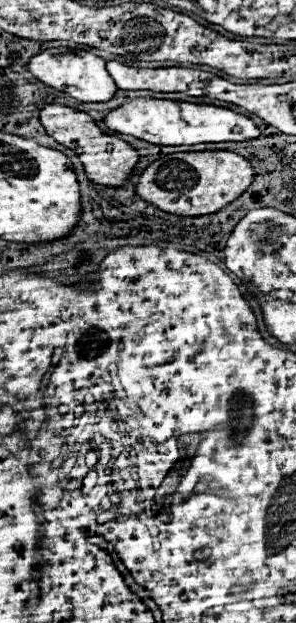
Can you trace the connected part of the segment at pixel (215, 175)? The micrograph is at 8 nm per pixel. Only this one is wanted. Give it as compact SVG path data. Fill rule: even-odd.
M199 151L199 153L171 153L151 163L137 183L137 195L159 209L173 215L211 215L233 203L253 183L253 165L229 151Z

